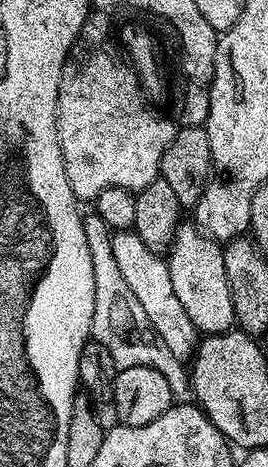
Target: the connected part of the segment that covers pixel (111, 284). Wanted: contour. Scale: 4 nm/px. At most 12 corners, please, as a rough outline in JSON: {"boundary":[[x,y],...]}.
{"boundary":[[83,217],[93,259],[91,337],[117,367],[151,365],[172,398],[191,393],[113,259],[109,227]]}

